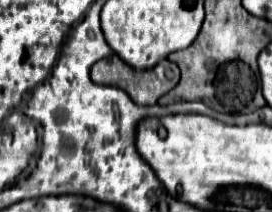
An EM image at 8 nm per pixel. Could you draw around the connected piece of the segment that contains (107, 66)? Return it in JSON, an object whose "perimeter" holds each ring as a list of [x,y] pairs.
{"perimeter":[[[107,57],[97,63],[91,71],[95,83],[99,85],[117,85],[121,87],[137,105],[155,105],[161,95],[165,95],[179,81],[177,67],[165,59],[161,71],[155,69],[153,77],[143,77],[135,69],[127,67],[119,57]]]}

